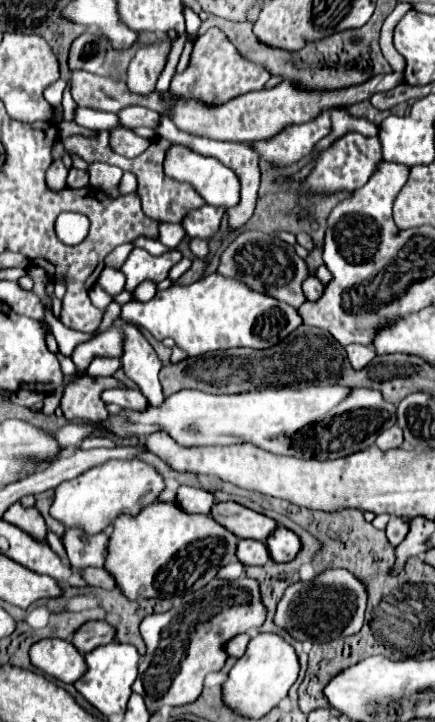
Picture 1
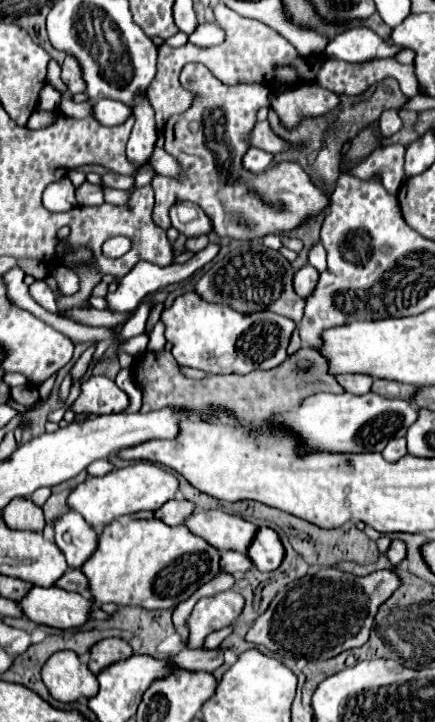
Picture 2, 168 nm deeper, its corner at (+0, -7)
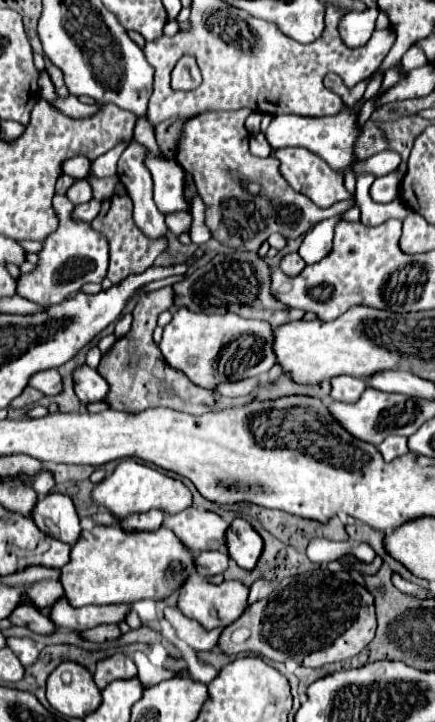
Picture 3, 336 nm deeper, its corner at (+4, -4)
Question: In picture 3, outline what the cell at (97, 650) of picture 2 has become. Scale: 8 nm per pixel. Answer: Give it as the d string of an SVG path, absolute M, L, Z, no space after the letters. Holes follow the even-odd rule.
M114 654L110 658L104 658L98 662L96 672L94 672L94 682L100 690L104 690L108 686L108 682L114 680L130 680L136 676L136 664L126 658L124 654Z

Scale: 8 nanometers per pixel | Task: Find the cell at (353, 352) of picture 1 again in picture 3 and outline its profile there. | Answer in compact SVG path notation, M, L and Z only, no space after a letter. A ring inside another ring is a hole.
M336 376L330 380L330 384L332 384L330 390L332 400L340 400L346 404L354 404L354 400L358 400L360 394L366 390L364 380L354 376Z

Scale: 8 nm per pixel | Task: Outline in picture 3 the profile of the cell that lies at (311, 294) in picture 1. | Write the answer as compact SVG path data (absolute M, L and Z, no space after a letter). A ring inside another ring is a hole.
M292 252L292 254L286 254L286 256L282 256L282 260L280 260L280 268L282 268L282 272L284 274L288 274L288 276L296 276L296 274L300 274L302 270L304 270L304 260L296 254L296 252Z

